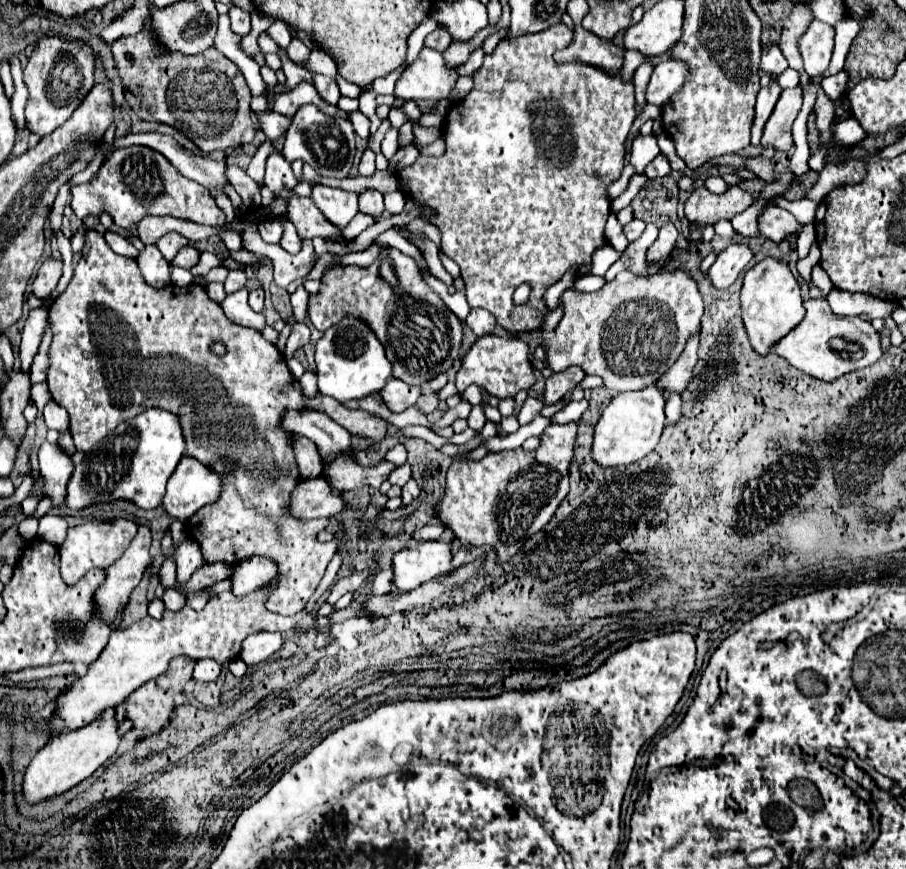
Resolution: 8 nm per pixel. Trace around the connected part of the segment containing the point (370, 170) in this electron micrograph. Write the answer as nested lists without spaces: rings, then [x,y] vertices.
[[[366,148],[364,156],[362,156],[362,176],[372,176],[376,172],[374,166],[374,152],[370,148]]]

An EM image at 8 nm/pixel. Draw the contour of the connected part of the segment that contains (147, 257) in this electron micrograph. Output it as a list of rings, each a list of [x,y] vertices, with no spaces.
[[[146,244],[144,250],[138,254],[136,262],[138,262],[138,268],[140,268],[144,280],[150,286],[162,288],[162,286],[170,284],[170,264],[168,264],[168,260],[164,260],[164,256],[160,256],[156,244]]]

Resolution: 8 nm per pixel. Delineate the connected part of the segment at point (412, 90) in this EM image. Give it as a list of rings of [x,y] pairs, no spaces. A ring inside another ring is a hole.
[[[422,48],[420,56],[396,82],[396,96],[404,100],[448,99],[458,80],[458,66],[448,66],[442,52]]]

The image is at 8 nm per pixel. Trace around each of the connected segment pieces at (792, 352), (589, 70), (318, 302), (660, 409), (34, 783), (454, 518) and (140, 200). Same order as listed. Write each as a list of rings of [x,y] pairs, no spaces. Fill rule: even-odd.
[[[820,266],[812,268],[812,282],[816,282],[816,286],[823,293],[822,298],[808,300],[808,312],[804,320],[796,328],[792,328],[792,332],[788,332],[788,336],[784,336],[784,340],[780,340],[780,344],[776,344],[776,348],[772,350],[778,356],[786,358],[794,368],[820,380],[834,380],[838,376],[874,364],[882,356],[882,350],[880,336],[872,328],[872,324],[854,316],[842,318],[832,312],[827,295],[834,285]]]
[[[556,24],[536,36],[506,36],[498,42],[492,54],[484,56],[484,64],[474,72],[474,88],[472,92],[458,102],[446,116],[446,128],[444,128],[444,140],[446,140],[446,154],[440,158],[432,156],[420,156],[412,166],[406,166],[400,172],[400,178],[408,182],[410,196],[424,206],[430,206],[438,212],[438,216],[432,220],[442,232],[442,252],[454,260],[460,266],[462,278],[466,282],[466,298],[472,308],[486,308],[496,316],[496,322],[504,326],[510,332],[526,332],[526,330],[538,330],[540,328],[540,316],[546,312],[546,306],[542,302],[544,290],[558,282],[566,270],[576,268],[578,274],[590,274],[590,256],[598,246],[606,244],[604,238],[604,224],[610,214],[610,198],[606,194],[606,186],[616,180],[624,168],[624,142],[630,134],[632,122],[636,118],[636,100],[634,100],[634,80],[624,82],[622,70],[618,76],[610,76],[602,68],[592,68],[592,64],[584,62],[564,62],[556,64],[554,52],[566,48],[572,42],[572,30],[566,24]],[[562,180],[568,180],[570,186],[560,186]],[[530,282],[532,294],[530,300],[522,306],[512,304],[512,292],[518,284]]]
[[[392,246],[382,248],[376,262],[368,268],[330,268],[322,276],[320,292],[308,302],[308,314],[312,324],[322,332],[340,322],[344,314],[366,320],[384,344],[386,358],[394,366],[394,376],[408,384],[424,384],[436,374],[446,372],[458,358],[462,322],[424,284],[416,260]]]
[[[658,384],[638,392],[622,392],[614,396],[596,424],[592,458],[600,466],[628,466],[652,452],[664,428],[664,404],[664,390],[660,390]]]
[[[106,708],[92,724],[76,730],[64,730],[50,738],[46,746],[32,758],[30,766],[24,774],[24,796],[28,802],[40,802],[44,798],[62,794],[82,782],[84,778],[92,776],[114,752],[122,742],[122,734],[118,734],[118,720],[114,708]]]
[[[576,422],[550,424],[540,436],[542,444],[534,452],[516,448],[508,452],[488,452],[480,462],[454,462],[452,468],[448,468],[446,494],[442,502],[436,506],[438,516],[462,544],[472,546],[490,544],[496,548],[498,560],[508,562],[524,546],[524,540],[528,540],[530,536],[540,532],[544,524],[548,524],[560,502],[568,496],[570,492],[568,468],[574,456],[576,432],[578,432]]]
[[[128,146],[114,150],[112,158],[100,166],[88,184],[72,188],[72,210],[78,218],[86,214],[100,214],[106,210],[114,222],[126,230],[134,228],[142,216],[174,216],[198,224],[222,226],[224,212],[216,206],[214,198],[204,186],[182,176],[160,152],[146,146]]]

